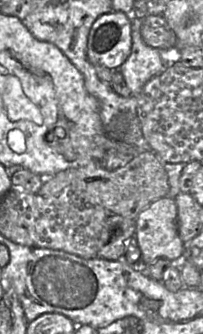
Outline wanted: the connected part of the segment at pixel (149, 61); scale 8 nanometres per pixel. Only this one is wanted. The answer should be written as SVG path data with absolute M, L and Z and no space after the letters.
M132 16L132 48L129 57L119 69L131 95L137 96L144 85L154 76L161 74L167 67L161 59L160 49L148 46L141 36L142 19Z

